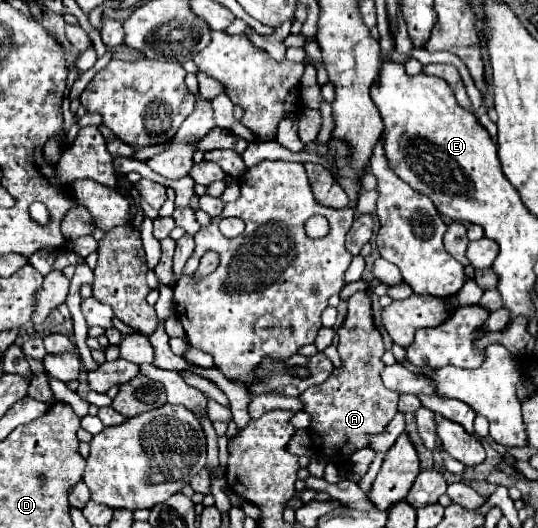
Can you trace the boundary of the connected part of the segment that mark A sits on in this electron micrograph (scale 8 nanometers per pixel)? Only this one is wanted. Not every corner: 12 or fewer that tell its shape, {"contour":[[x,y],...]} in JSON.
{"contour":[[371,296],[349,298],[343,362],[299,400],[319,456],[349,462],[385,432],[399,394]]}

